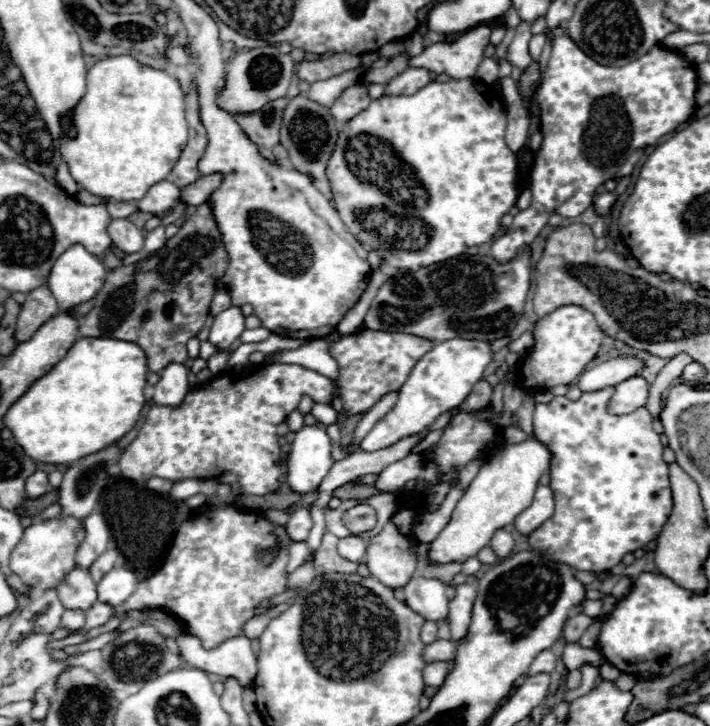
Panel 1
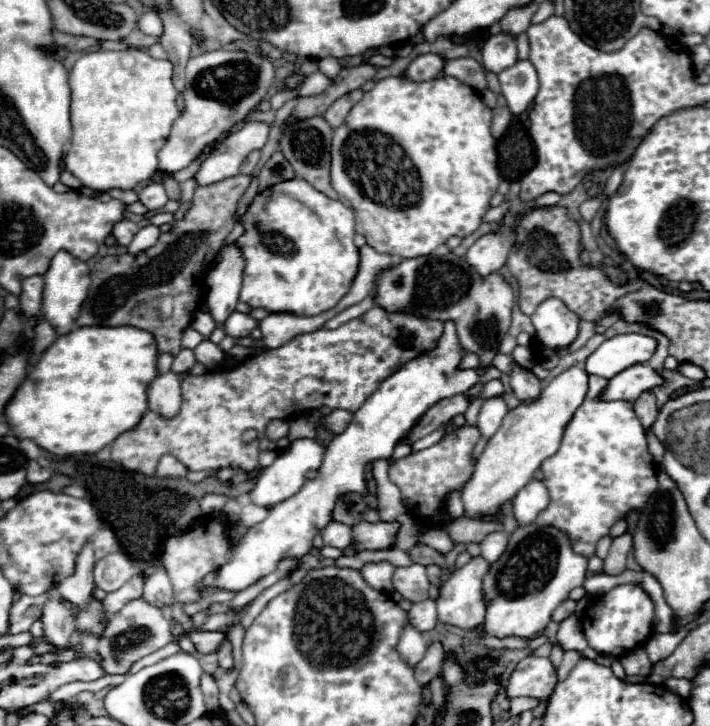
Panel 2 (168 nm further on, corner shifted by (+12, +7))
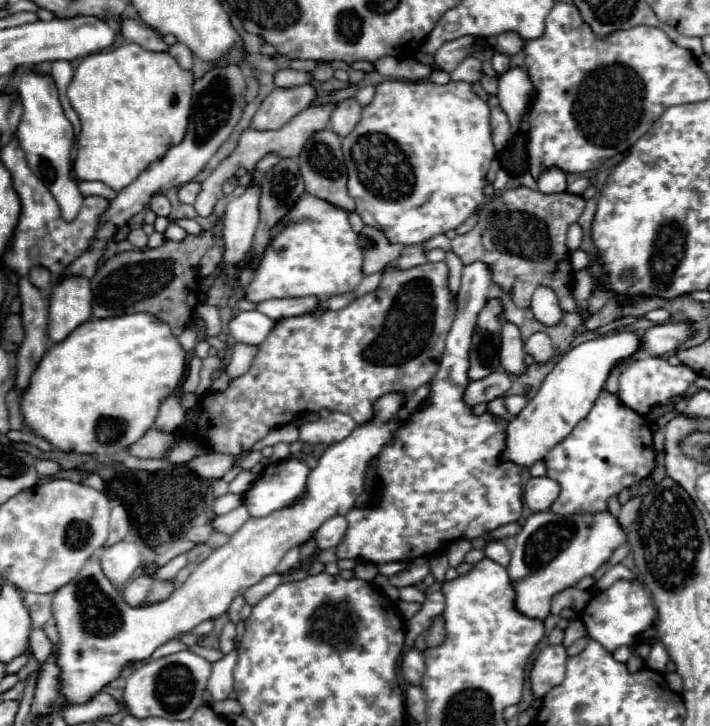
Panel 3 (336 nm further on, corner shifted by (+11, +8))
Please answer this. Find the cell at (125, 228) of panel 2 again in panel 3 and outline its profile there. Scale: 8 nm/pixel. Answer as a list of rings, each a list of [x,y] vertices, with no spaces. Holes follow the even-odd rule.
[[[133,229],[131,233],[129,233],[129,237],[127,237],[127,241],[135,247],[135,249],[145,249],[147,247],[147,235],[145,235],[145,231],[143,229]]]

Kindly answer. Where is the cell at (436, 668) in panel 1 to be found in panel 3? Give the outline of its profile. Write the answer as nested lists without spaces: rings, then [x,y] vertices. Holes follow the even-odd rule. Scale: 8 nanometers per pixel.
[[[437,615],[437,619],[433,619],[425,641],[427,641],[429,647],[437,647],[437,645],[441,645],[445,641],[445,621],[443,621],[441,615]]]

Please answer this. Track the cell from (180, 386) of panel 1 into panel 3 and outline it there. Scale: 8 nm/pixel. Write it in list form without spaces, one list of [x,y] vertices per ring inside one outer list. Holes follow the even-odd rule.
[[[175,395],[167,397],[159,409],[157,421],[155,421],[155,429],[163,431],[163,433],[173,433],[179,429],[179,425],[183,423],[183,409],[179,405],[179,399]]]

